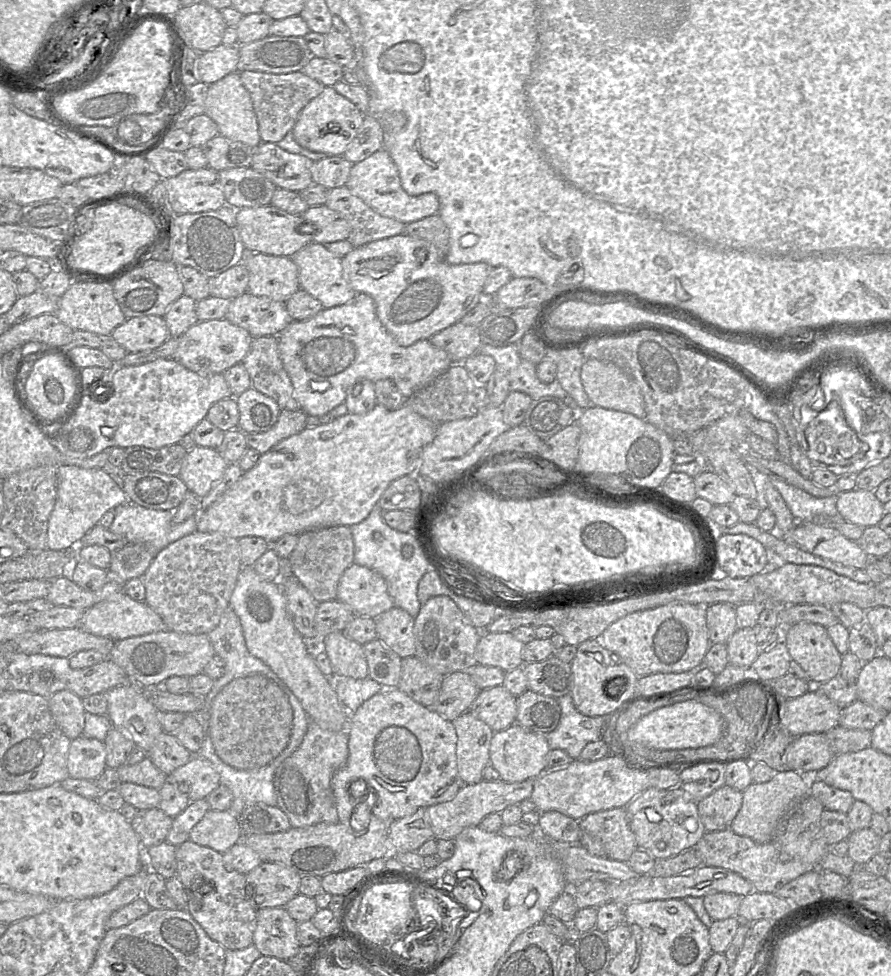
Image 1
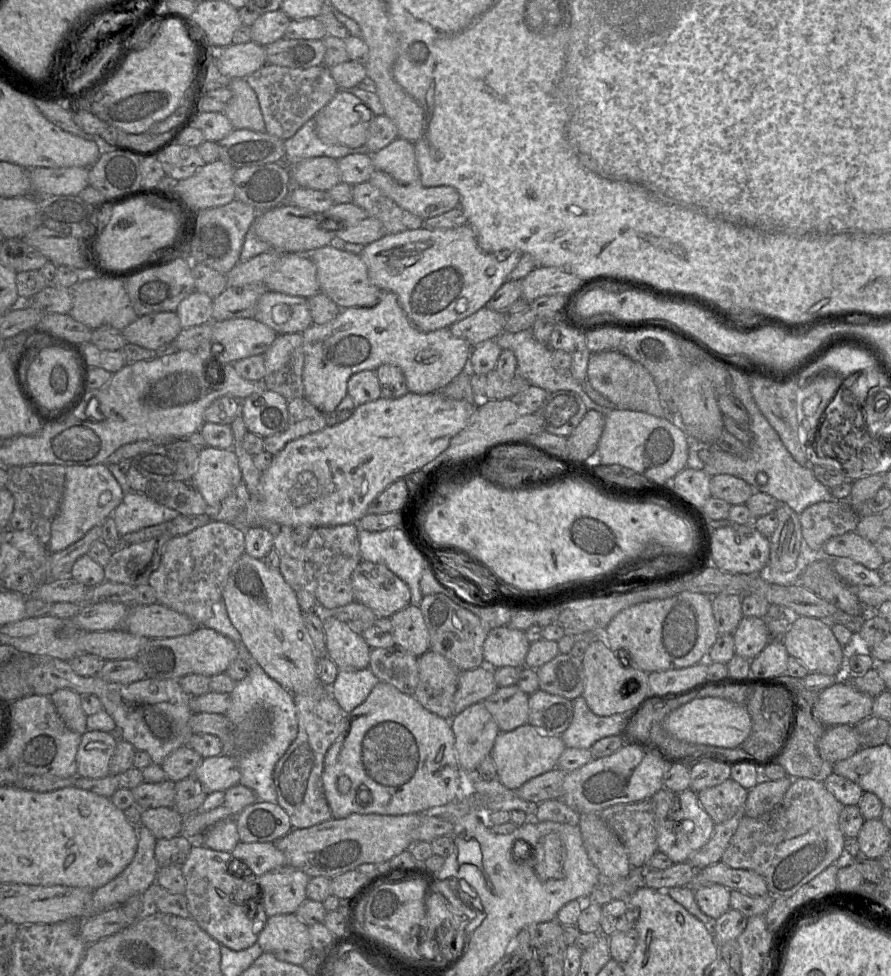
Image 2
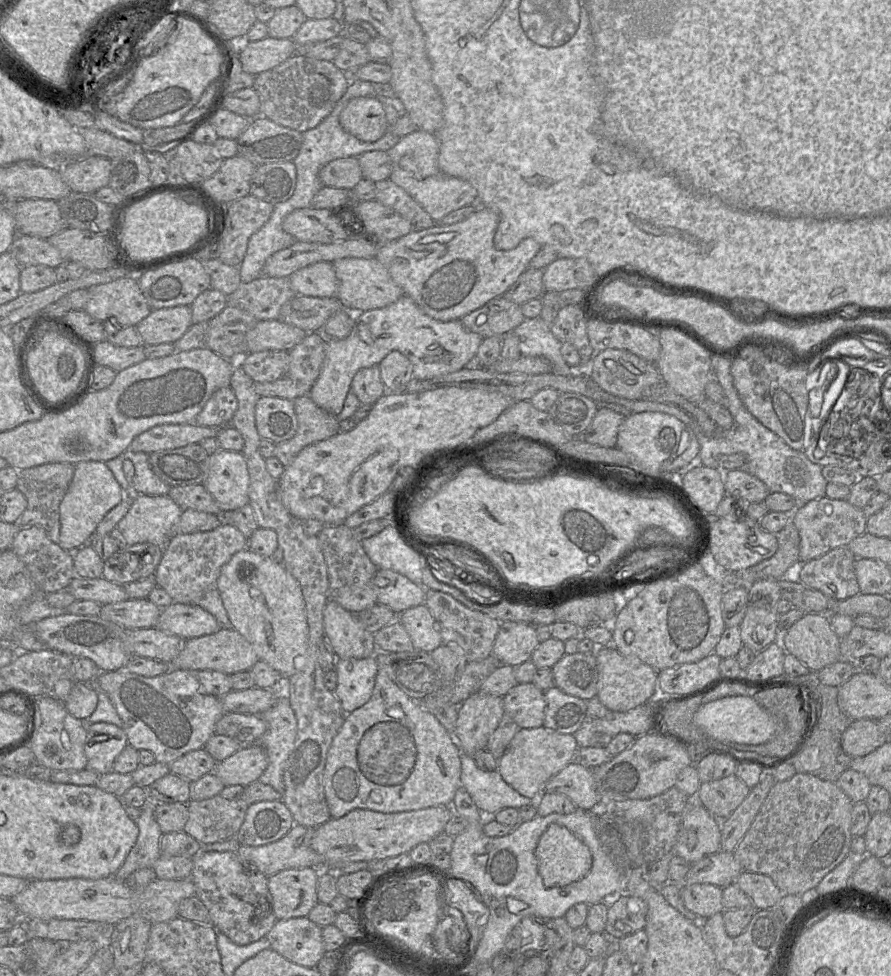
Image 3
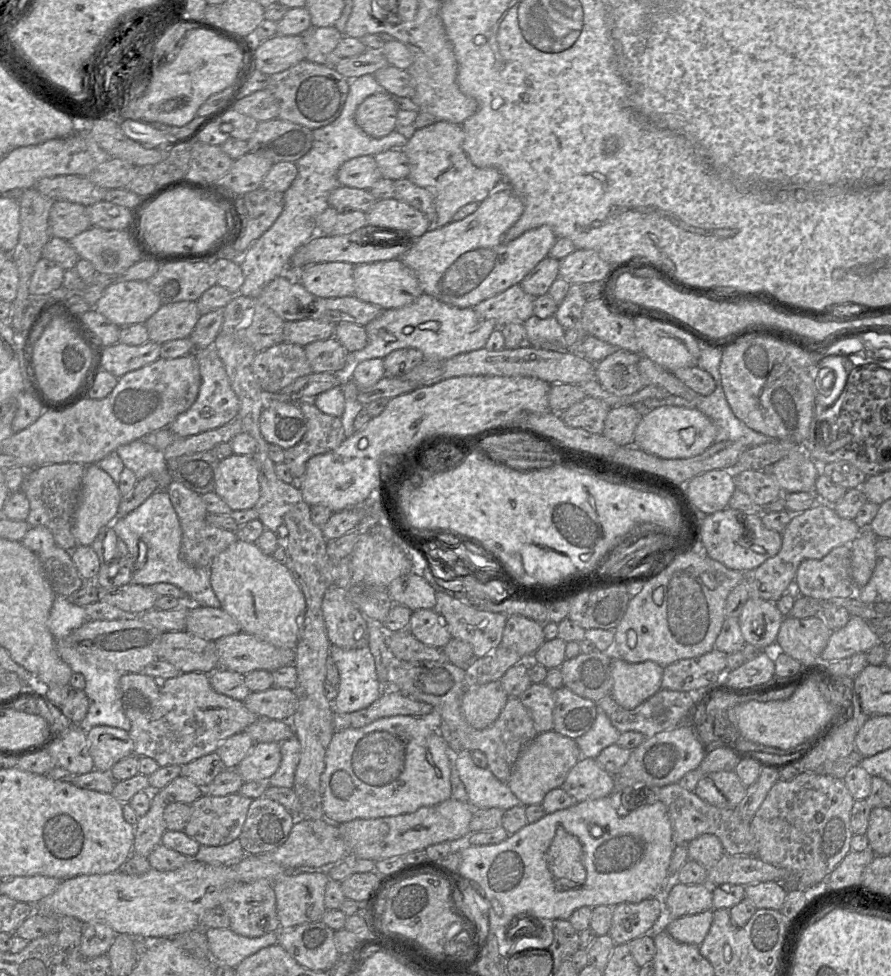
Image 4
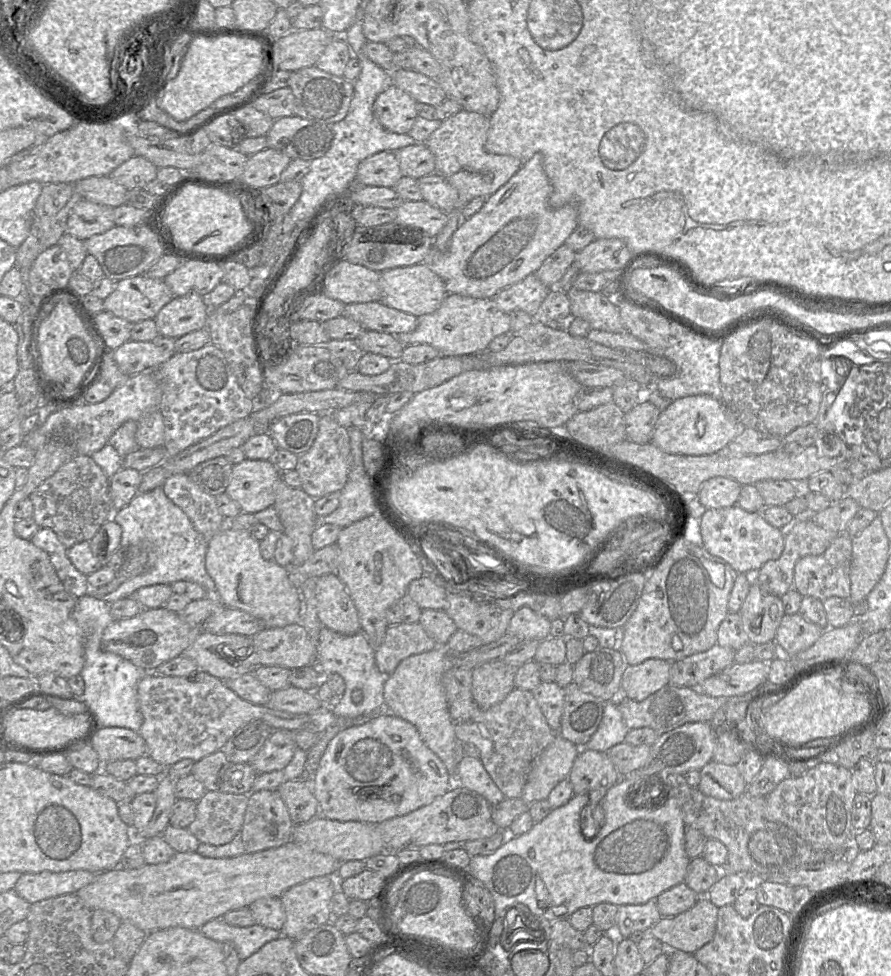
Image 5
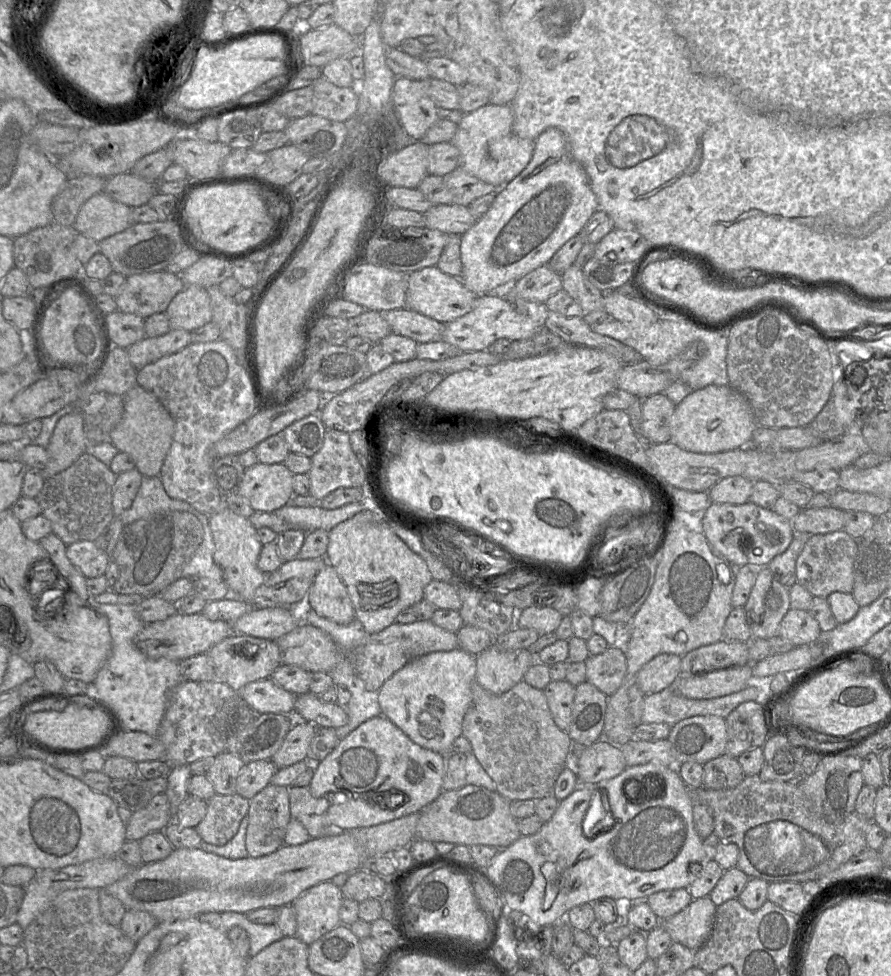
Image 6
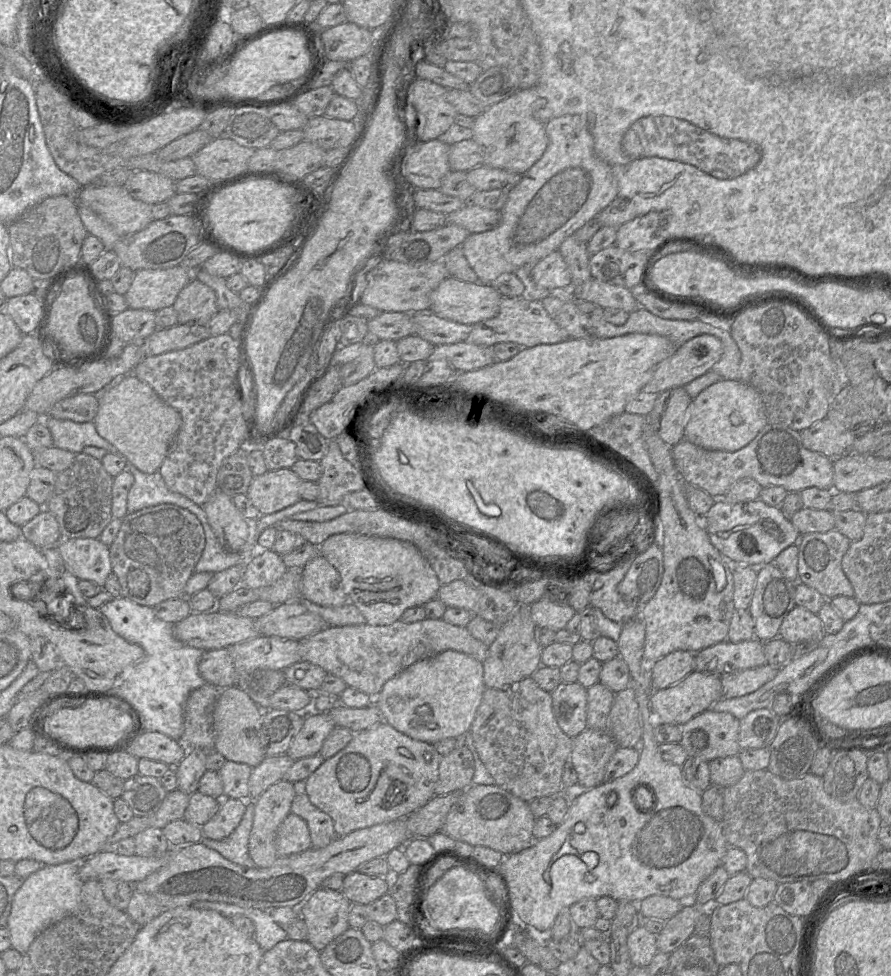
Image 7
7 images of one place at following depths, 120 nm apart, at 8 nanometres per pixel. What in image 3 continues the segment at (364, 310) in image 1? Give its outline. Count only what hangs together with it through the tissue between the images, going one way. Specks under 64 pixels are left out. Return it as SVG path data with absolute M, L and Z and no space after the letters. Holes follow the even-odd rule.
M407 295L401 296L396 302L386 307L355 313L354 317L355 325L348 337L341 340L328 339L323 366L308 394L318 407L334 416L337 416L343 409L355 373L362 368L379 365L390 352L398 351L411 361L413 378L428 380L472 365L478 347L484 339L481 335L467 330L461 320L442 322L428 316Z

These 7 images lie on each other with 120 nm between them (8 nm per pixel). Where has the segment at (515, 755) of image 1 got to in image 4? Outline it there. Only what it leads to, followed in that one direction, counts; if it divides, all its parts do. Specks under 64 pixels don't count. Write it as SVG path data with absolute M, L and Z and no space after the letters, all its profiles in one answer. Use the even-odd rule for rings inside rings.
M554 730L538 733L520 752L507 781L507 785L515 796L522 802L522 806L541 804L545 795L552 789L561 787L568 772L581 758L581 752L576 741Z

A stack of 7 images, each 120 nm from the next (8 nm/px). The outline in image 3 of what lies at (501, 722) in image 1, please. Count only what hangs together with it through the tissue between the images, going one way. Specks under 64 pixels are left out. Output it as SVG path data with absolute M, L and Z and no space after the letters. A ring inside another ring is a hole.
M518 683L502 699L504 713L520 728L543 726L546 706L544 691L533 683Z

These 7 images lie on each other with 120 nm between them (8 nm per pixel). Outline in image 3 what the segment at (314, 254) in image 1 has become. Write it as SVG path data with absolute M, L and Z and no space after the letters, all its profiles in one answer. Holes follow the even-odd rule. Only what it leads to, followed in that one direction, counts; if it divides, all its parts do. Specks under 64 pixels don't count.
M342 258L333 262L338 280L336 297L343 308L359 313L386 307L396 302L404 291L390 277L387 269L374 258Z

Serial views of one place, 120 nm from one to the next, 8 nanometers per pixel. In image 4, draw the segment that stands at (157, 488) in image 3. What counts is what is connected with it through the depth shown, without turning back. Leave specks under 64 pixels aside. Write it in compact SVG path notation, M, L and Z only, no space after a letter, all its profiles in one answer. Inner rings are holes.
M142 439L119 446L115 452L124 466L130 469L138 480L147 476L154 477L160 489L165 489L173 481L167 469L163 450L156 449Z

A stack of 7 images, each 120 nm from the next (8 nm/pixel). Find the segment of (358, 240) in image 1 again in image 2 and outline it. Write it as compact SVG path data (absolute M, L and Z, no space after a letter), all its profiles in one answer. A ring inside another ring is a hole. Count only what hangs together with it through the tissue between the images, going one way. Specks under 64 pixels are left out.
M369 182L353 186L352 203L379 219L386 234L415 230L422 227L423 219L399 207Z

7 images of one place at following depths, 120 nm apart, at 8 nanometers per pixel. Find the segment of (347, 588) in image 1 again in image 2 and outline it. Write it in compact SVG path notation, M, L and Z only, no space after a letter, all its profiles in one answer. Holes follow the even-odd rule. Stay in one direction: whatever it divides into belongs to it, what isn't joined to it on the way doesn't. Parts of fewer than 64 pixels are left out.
M361 561L352 573L354 601L370 608L378 618L390 618L410 605L408 585L385 565Z

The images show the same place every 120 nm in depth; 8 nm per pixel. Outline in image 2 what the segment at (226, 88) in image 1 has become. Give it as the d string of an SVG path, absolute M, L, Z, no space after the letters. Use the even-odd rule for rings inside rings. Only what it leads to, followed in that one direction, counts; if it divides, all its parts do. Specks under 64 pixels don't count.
M231 78L228 87L232 97L224 114L232 123L234 129L250 129L264 132L265 123L260 109L258 97L245 78Z

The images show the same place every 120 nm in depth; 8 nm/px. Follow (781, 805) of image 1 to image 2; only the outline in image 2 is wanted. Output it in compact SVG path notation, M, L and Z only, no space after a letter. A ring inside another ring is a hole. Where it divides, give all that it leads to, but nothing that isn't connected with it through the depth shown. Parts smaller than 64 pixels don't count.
M789 776L776 781L761 779L754 788L748 791L743 815L757 818L767 813L781 801L792 781L793 779Z

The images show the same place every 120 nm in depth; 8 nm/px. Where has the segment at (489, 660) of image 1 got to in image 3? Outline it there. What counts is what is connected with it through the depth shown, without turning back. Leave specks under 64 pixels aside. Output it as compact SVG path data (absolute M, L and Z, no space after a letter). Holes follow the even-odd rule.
M516 621L500 622L492 655L500 664L518 666L530 659L539 643L533 624Z

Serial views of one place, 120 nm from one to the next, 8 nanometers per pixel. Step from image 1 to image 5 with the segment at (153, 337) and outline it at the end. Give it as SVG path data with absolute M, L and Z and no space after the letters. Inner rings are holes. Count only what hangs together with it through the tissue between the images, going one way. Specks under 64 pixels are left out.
M190 293L174 297L154 318L159 335L180 338L206 327L210 306L205 297Z

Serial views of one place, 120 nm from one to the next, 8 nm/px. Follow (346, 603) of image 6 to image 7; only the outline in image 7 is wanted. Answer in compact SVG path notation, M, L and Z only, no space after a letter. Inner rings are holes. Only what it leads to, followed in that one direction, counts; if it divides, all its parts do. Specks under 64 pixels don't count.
M323 555L310 560L300 572L302 598L328 607L348 602L339 572Z

